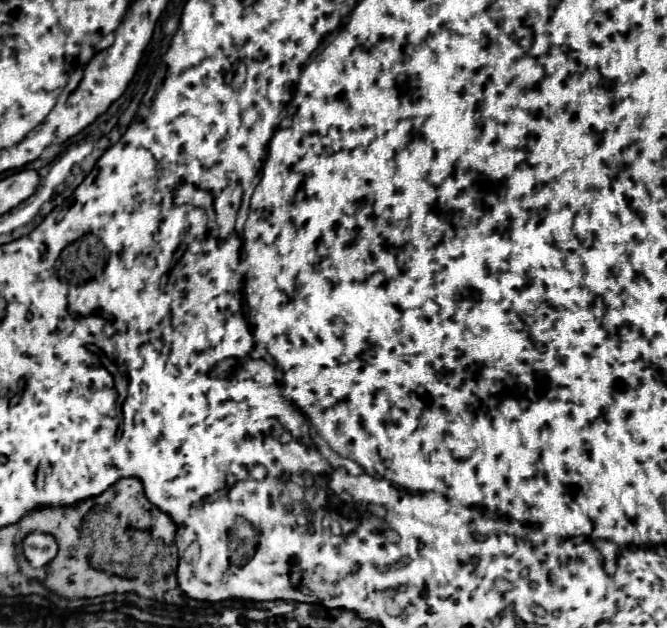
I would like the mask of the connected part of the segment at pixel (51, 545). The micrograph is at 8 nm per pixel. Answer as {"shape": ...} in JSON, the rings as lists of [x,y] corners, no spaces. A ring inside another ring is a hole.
{"shape":[[[30,533],[24,539],[24,557],[30,561],[32,567],[44,567],[48,565],[58,553],[58,545],[52,535],[42,533]]]}

